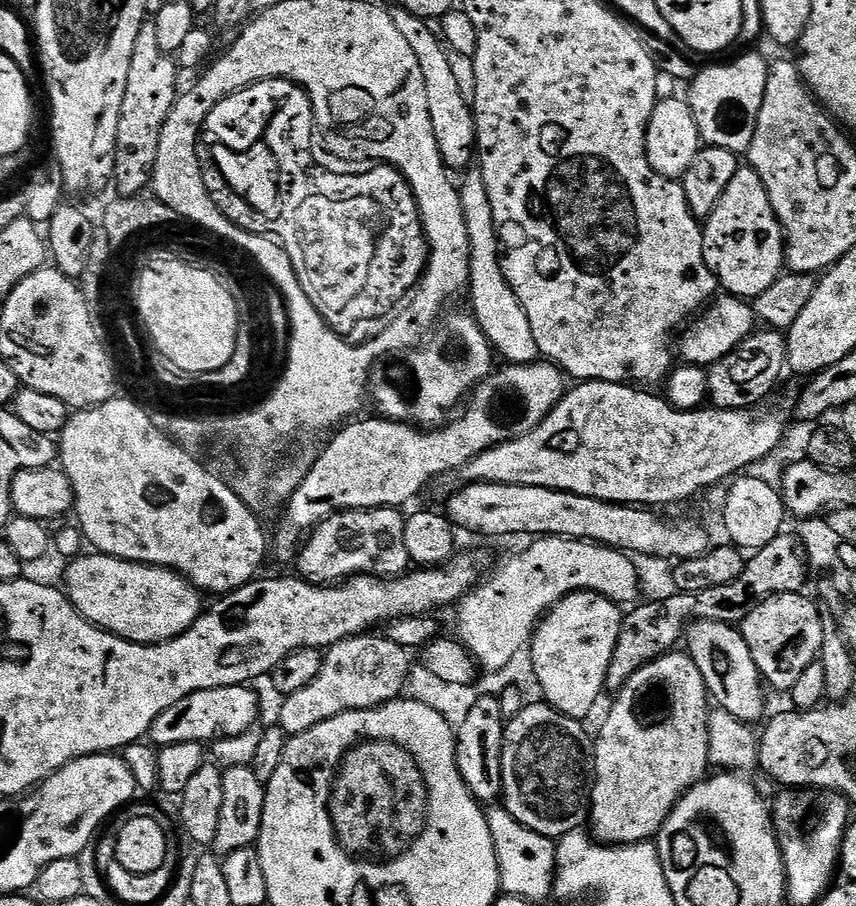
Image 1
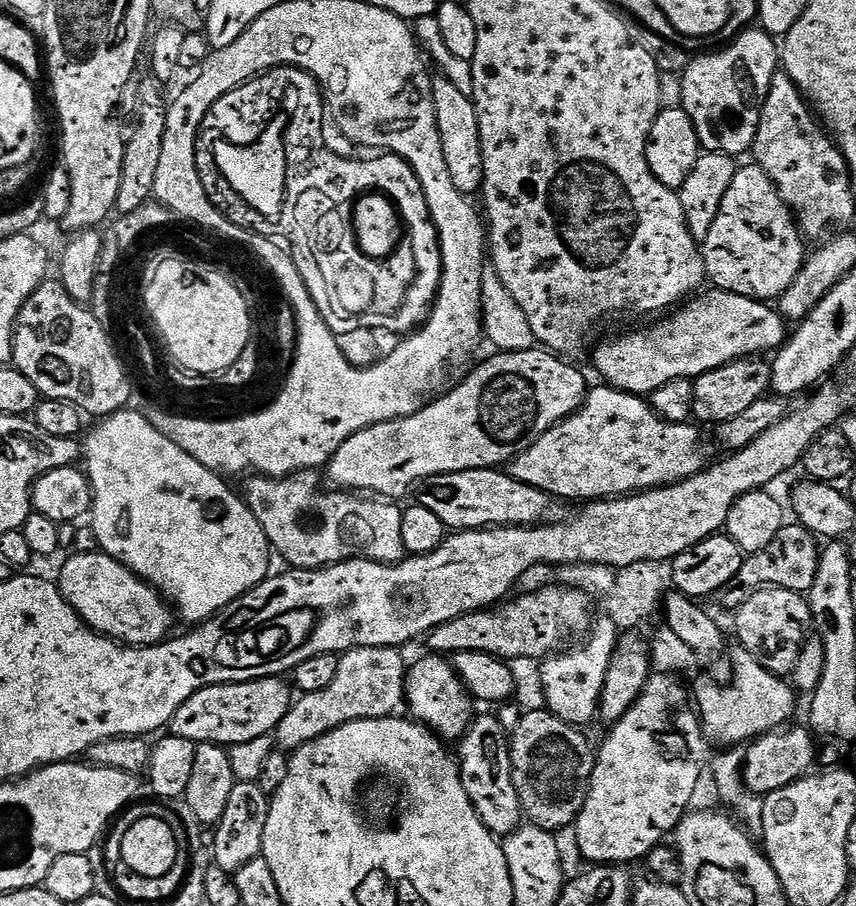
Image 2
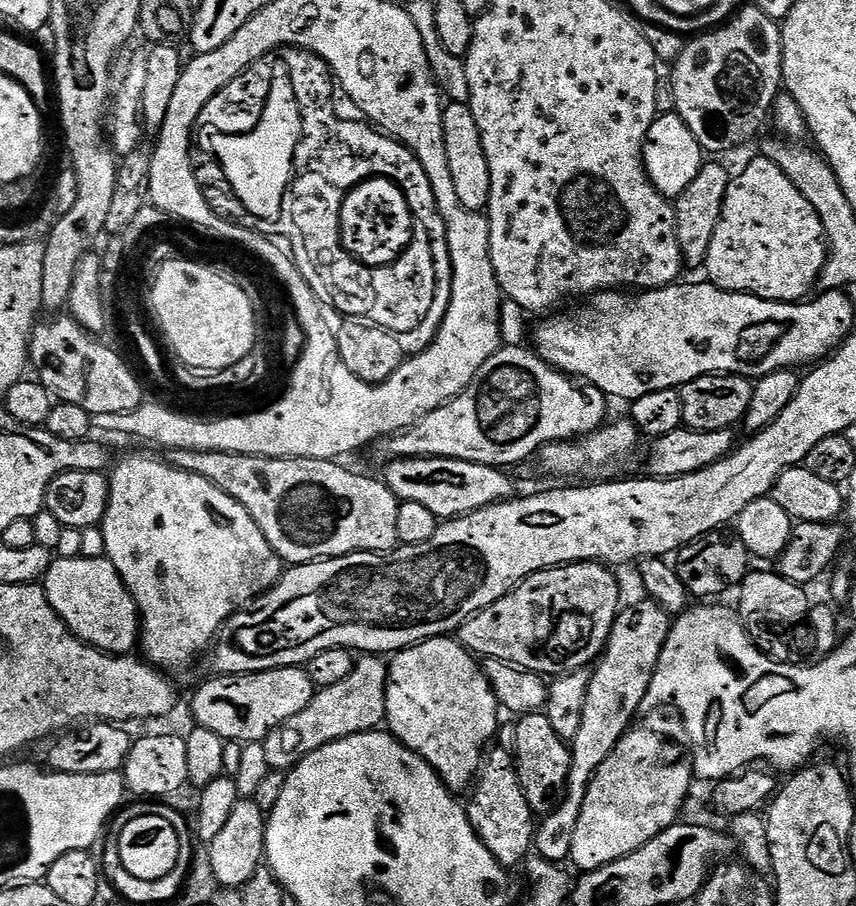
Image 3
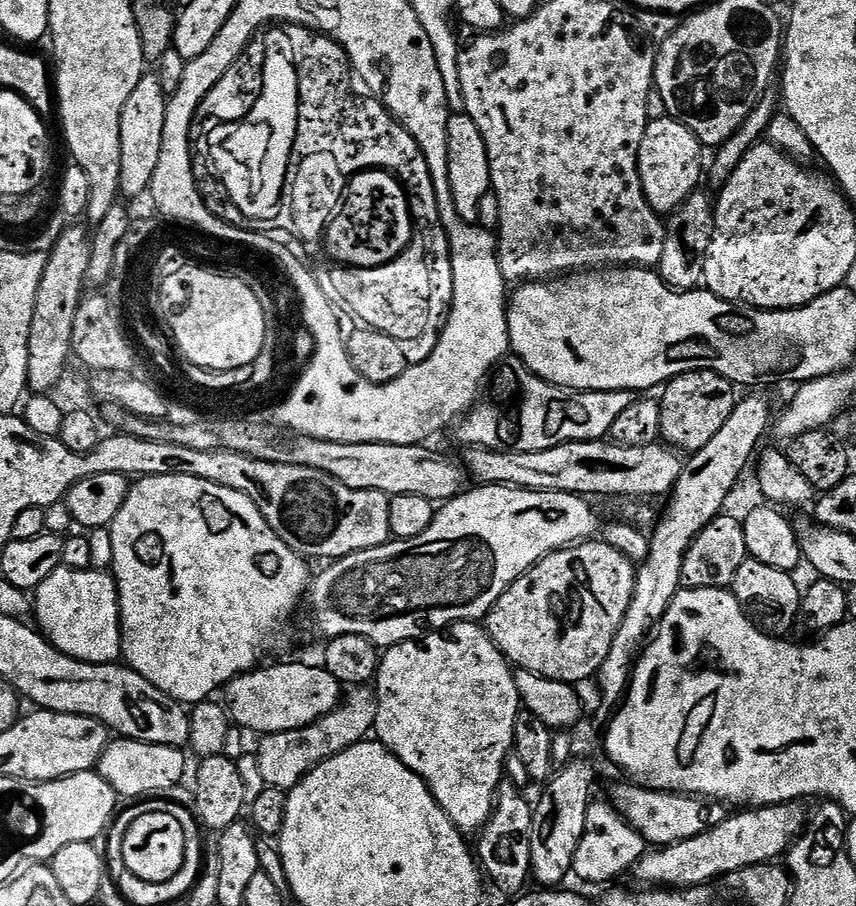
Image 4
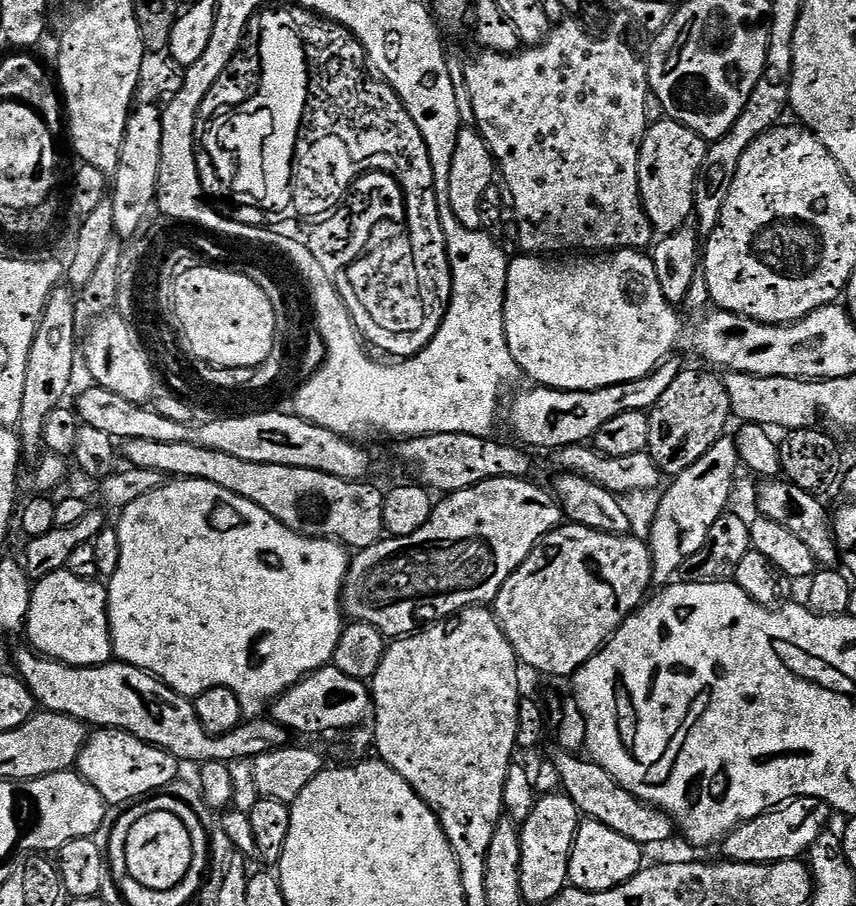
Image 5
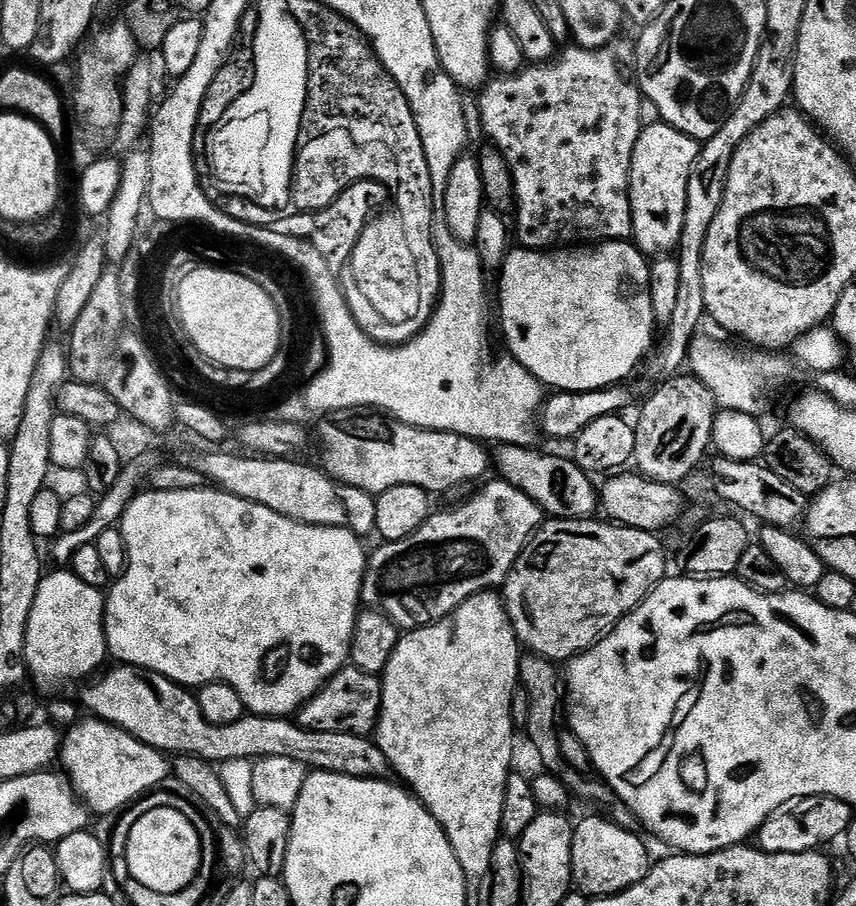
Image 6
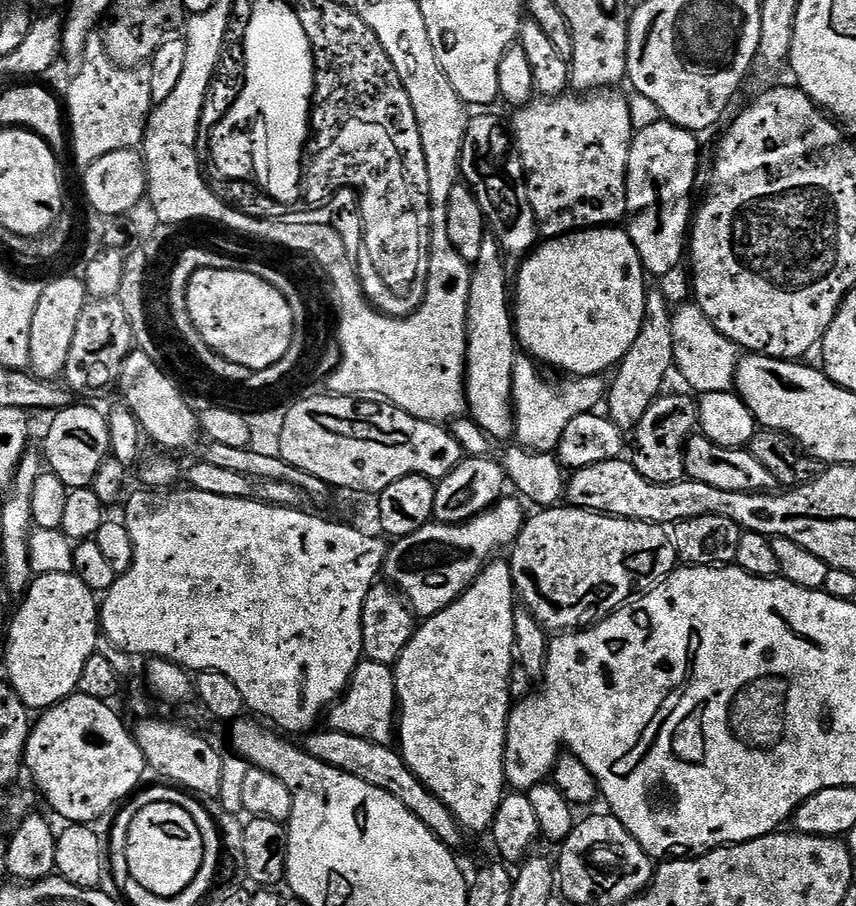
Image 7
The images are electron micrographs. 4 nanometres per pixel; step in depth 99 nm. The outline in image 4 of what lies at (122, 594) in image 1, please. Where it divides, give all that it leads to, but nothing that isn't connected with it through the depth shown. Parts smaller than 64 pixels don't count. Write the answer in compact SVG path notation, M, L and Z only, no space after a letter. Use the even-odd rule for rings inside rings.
M91 567L55 568L50 578L46 578L46 582L42 582L34 589L34 616L35 612L37 620L35 623L44 639L52 643L52 647L62 654L81 660L83 664L114 664L121 659L120 599L116 593L116 581L107 571L93 570Z

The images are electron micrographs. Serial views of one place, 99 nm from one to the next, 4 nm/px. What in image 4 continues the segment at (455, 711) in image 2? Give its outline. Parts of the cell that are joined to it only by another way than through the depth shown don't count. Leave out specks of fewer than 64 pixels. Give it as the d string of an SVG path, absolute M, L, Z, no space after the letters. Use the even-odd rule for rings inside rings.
M461 622L452 624L443 630L433 630L427 636L420 637L419 640L407 640L394 645L393 648L383 649L376 666L374 691L376 694L375 739L379 740L381 744L385 744L407 768L414 770L414 774L422 777L430 794L434 794L438 806L442 806L442 810L446 810L446 818L450 818L450 822L454 822L456 828L465 834L479 833L480 829L484 827L484 823L490 818L492 807L496 805L496 793L499 792L500 785L505 779L507 756L514 748L514 726L522 708L513 669L504 659L504 655L496 649L496 644L489 639L487 631L479 623Z

